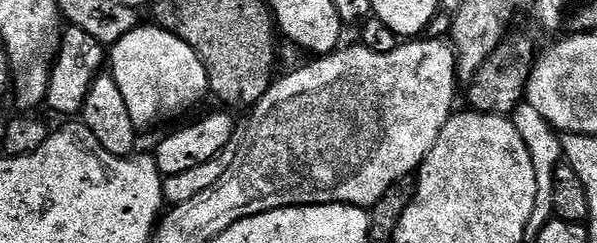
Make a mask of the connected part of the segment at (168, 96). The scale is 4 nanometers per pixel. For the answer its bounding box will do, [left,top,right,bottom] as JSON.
[111,23,209,131]

